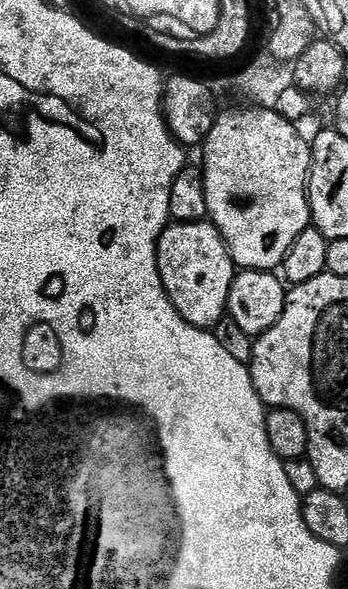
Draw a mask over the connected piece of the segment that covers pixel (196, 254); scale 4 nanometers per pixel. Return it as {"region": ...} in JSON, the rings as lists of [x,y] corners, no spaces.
{"region":[[[209,220],[175,222],[159,238],[157,264],[165,292],[177,312],[199,330],[211,330],[227,314],[229,288],[237,273],[221,232]]]}

